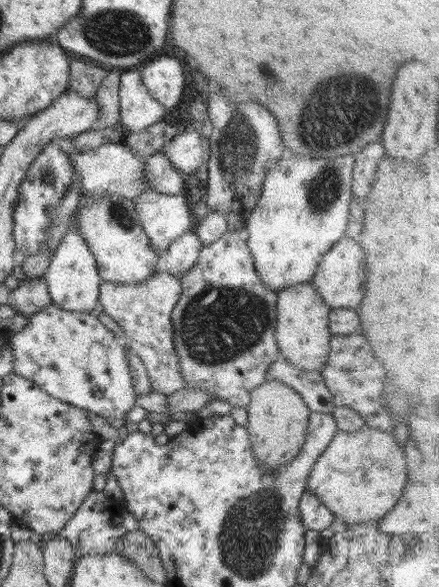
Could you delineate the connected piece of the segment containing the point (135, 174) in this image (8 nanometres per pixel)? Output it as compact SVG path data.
M76 136L68 138L56 138L51 144L58 146L63 152L69 154L73 168L80 174L82 182L82 195L86 198L104 198L110 194L116 194L125 200L136 201L138 196L150 190L148 179L144 175L144 158L137 157L136 153L129 150L121 143L108 143L94 150L77 150L75 146Z

